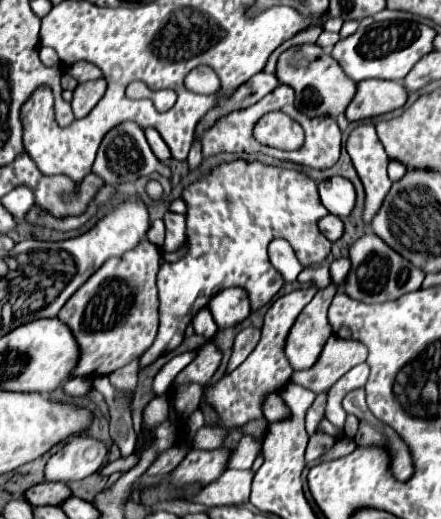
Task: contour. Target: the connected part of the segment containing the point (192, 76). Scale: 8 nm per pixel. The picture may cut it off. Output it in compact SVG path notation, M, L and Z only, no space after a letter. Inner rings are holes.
M196 66L186 74L184 86L194 94L214 94L220 88L220 80L210 66Z

